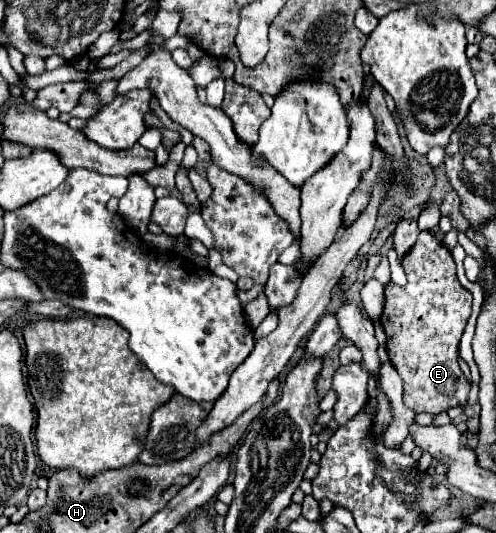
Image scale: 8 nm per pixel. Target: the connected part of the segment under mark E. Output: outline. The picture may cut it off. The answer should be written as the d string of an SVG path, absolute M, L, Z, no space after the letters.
M429 231L419 233L417 243L403 259L407 285L385 287L385 309L379 317L387 335L387 353L405 383L403 401L415 413L439 415L451 407L463 407L469 395L469 381L459 369L459 341L471 315L471 293L461 287L455 275L455 261L449 249Z

